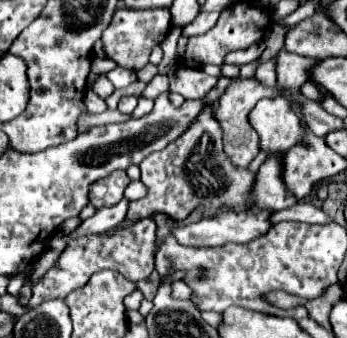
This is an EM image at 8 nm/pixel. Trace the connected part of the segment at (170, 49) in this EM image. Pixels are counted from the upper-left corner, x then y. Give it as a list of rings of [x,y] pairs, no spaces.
[[[172,26],[172,30],[168,32],[168,36],[166,36],[164,42],[162,42],[164,58],[162,58],[160,66],[158,66],[160,74],[166,74],[166,72],[172,68],[172,64],[176,62],[176,44],[178,44],[178,38],[180,38],[180,34],[182,34],[182,28],[184,28],[184,26]]]

